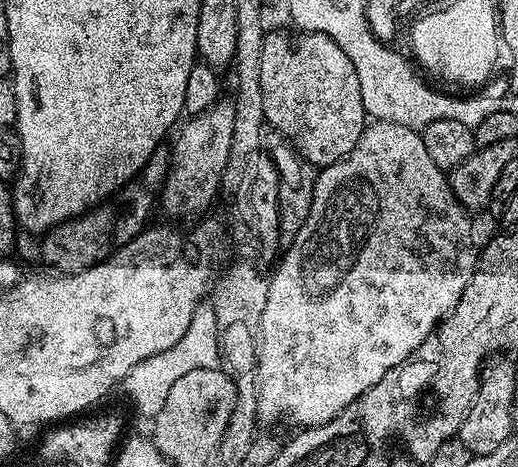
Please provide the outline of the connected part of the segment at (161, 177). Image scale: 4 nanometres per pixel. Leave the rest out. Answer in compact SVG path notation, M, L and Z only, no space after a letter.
M168 147L156 148L151 154L145 167L141 169L140 182L130 182L121 189L119 196L127 203L133 204L133 208L112 208L112 203L102 202L95 208L68 220L57 224L40 237L41 256L50 264L52 271L57 274L67 272L82 272L96 264L105 264L115 249L123 247L131 238L138 236L150 223L149 211L155 208L155 196L149 193L149 188L160 189L169 173L169 157L171 155Z

